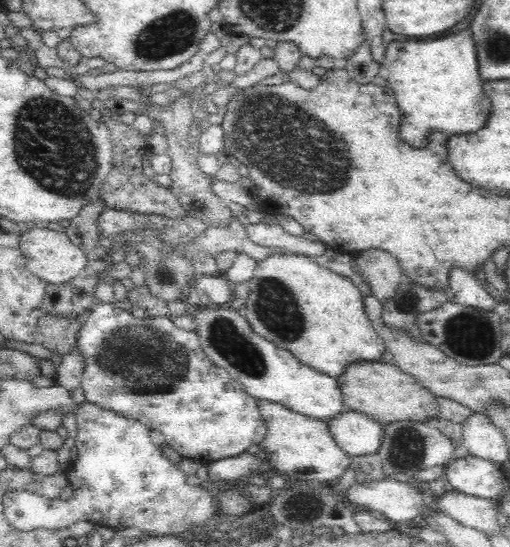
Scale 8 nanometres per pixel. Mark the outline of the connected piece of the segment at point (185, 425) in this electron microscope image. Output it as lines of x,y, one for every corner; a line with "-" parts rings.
97,302
78,332
76,345
85,362
81,387
85,390
86,401
162,432
166,443
182,457
208,464
243,454
266,436
267,426
256,399
246,393
225,368
220,368
206,356
194,331
178,328
167,315
155,317
149,314
142,319
134,318
120,308
119,302

